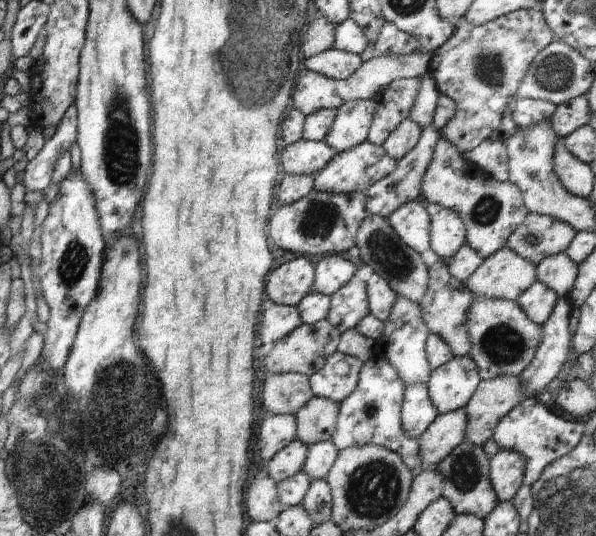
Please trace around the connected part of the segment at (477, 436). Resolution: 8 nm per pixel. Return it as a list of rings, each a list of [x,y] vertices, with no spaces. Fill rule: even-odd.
[[[519,376],[481,380],[463,408],[467,416],[465,441],[483,447],[493,438],[495,426],[526,397],[519,389]]]

